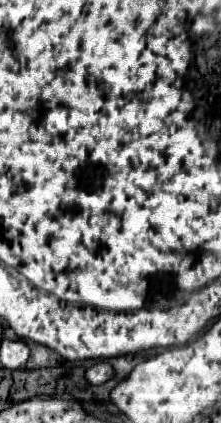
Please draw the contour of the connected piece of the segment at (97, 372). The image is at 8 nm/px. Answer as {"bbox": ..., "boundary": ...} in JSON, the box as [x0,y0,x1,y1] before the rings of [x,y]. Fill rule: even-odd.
{"bbox":[85,362,113,384],"boundary":[[[99,362],[99,364],[85,370],[85,380],[89,384],[103,384],[111,376],[113,376],[113,368],[109,364],[105,364],[105,362]]]}

